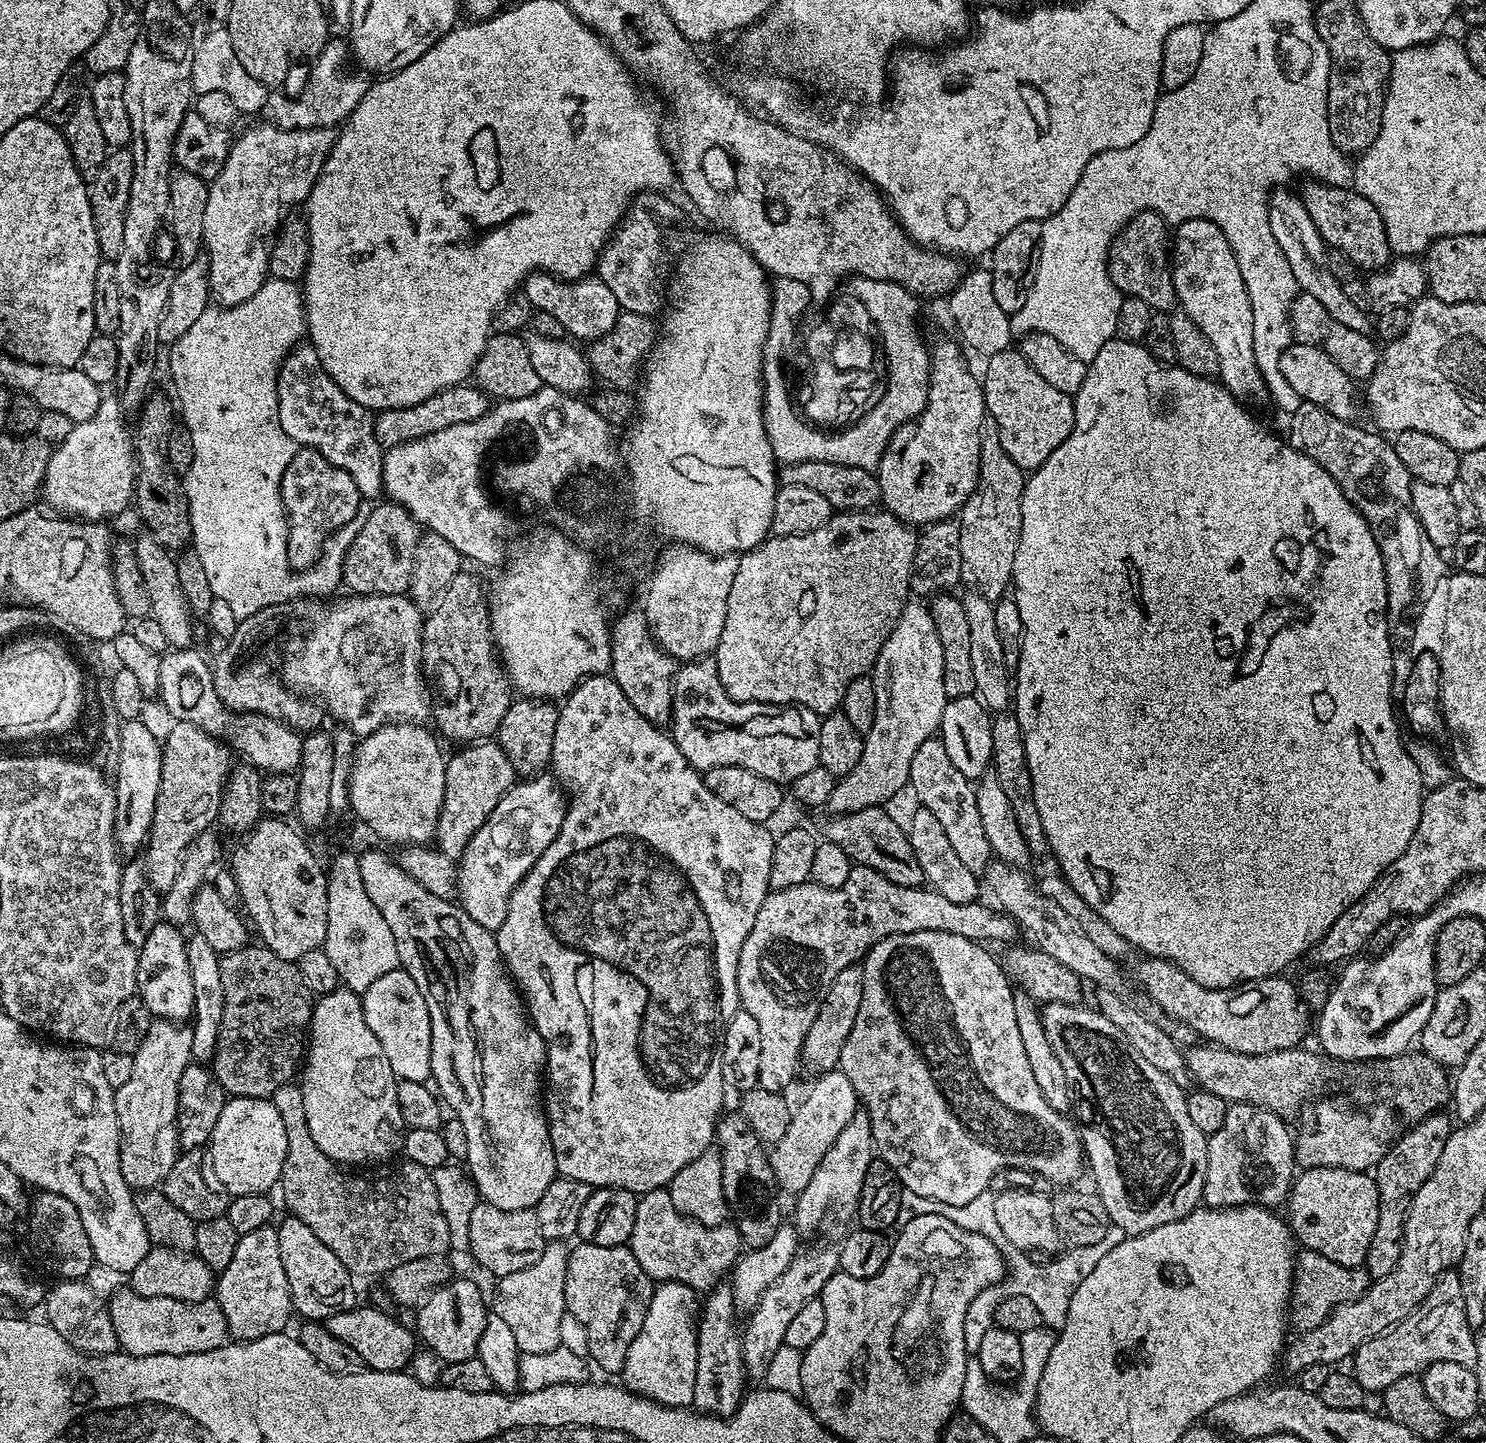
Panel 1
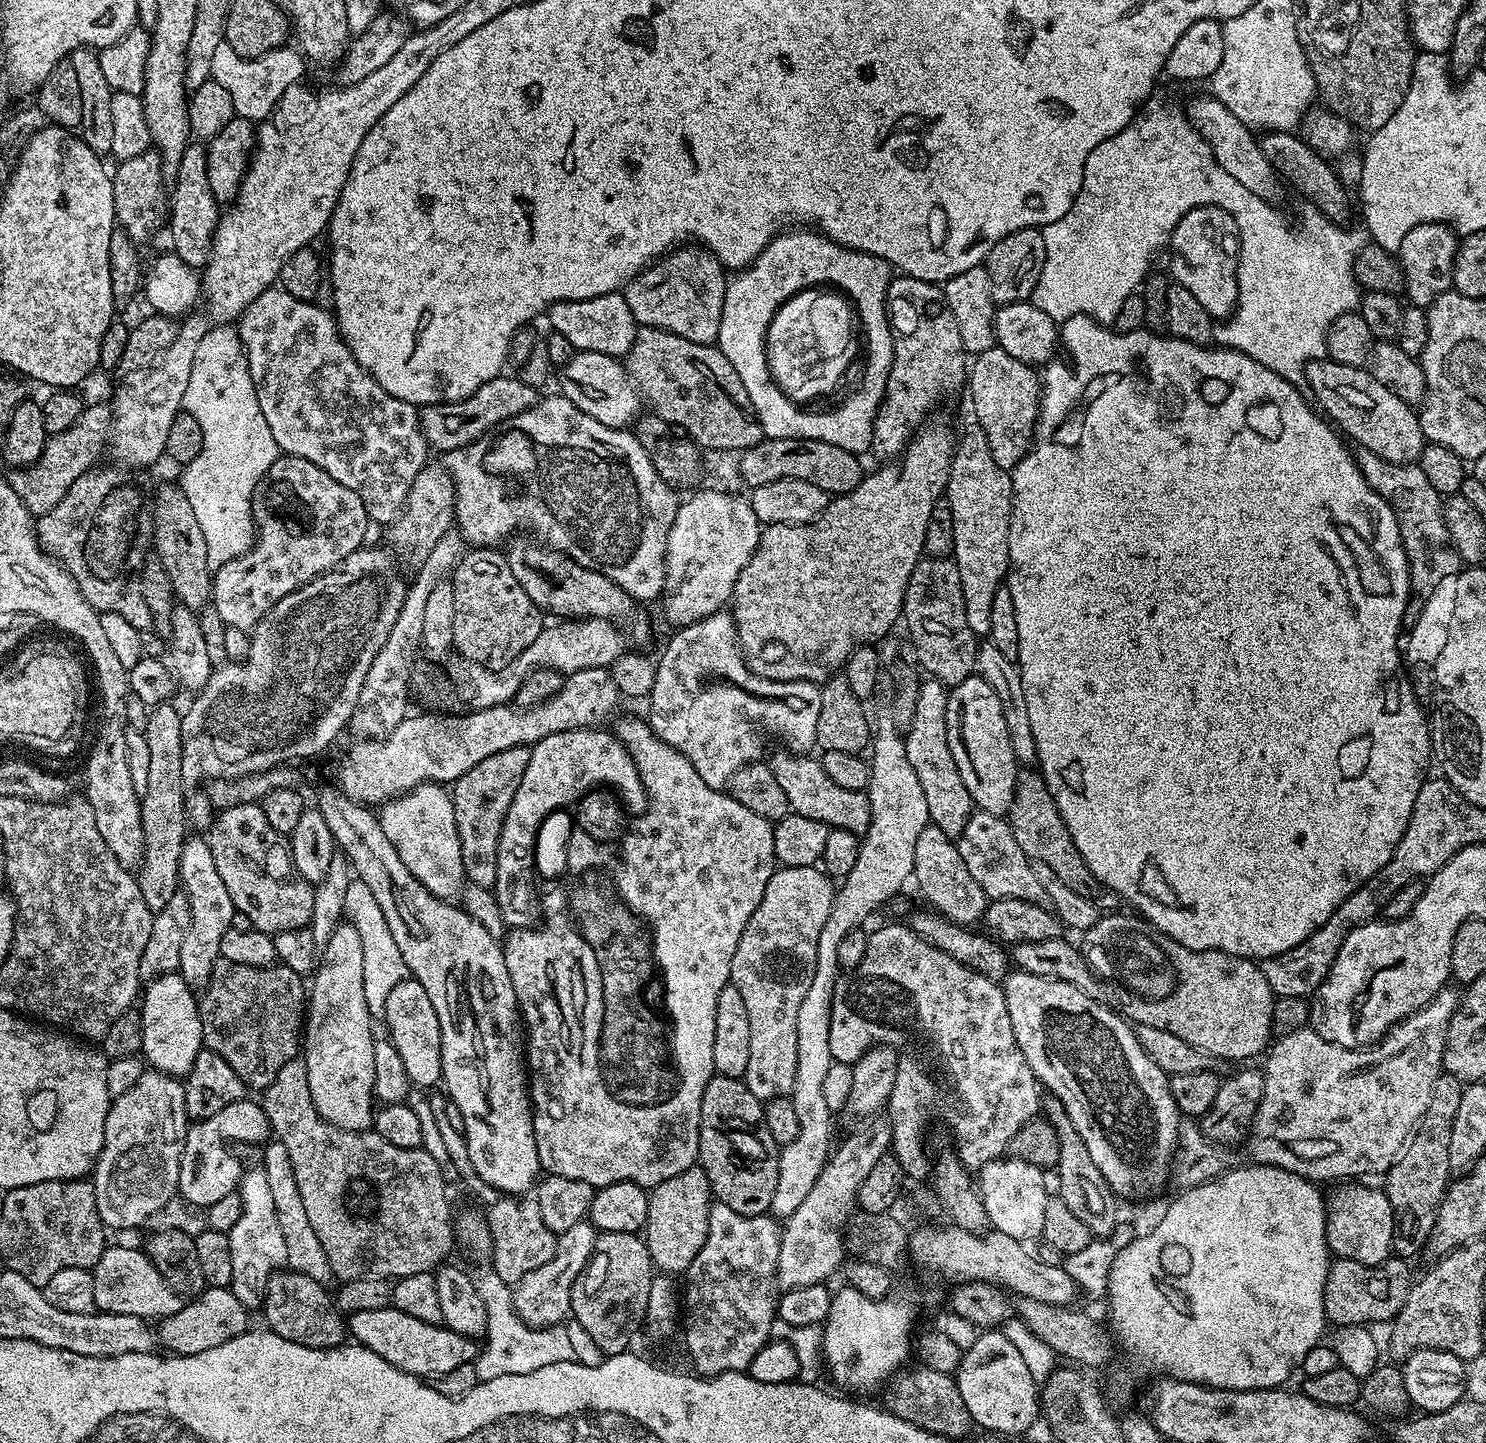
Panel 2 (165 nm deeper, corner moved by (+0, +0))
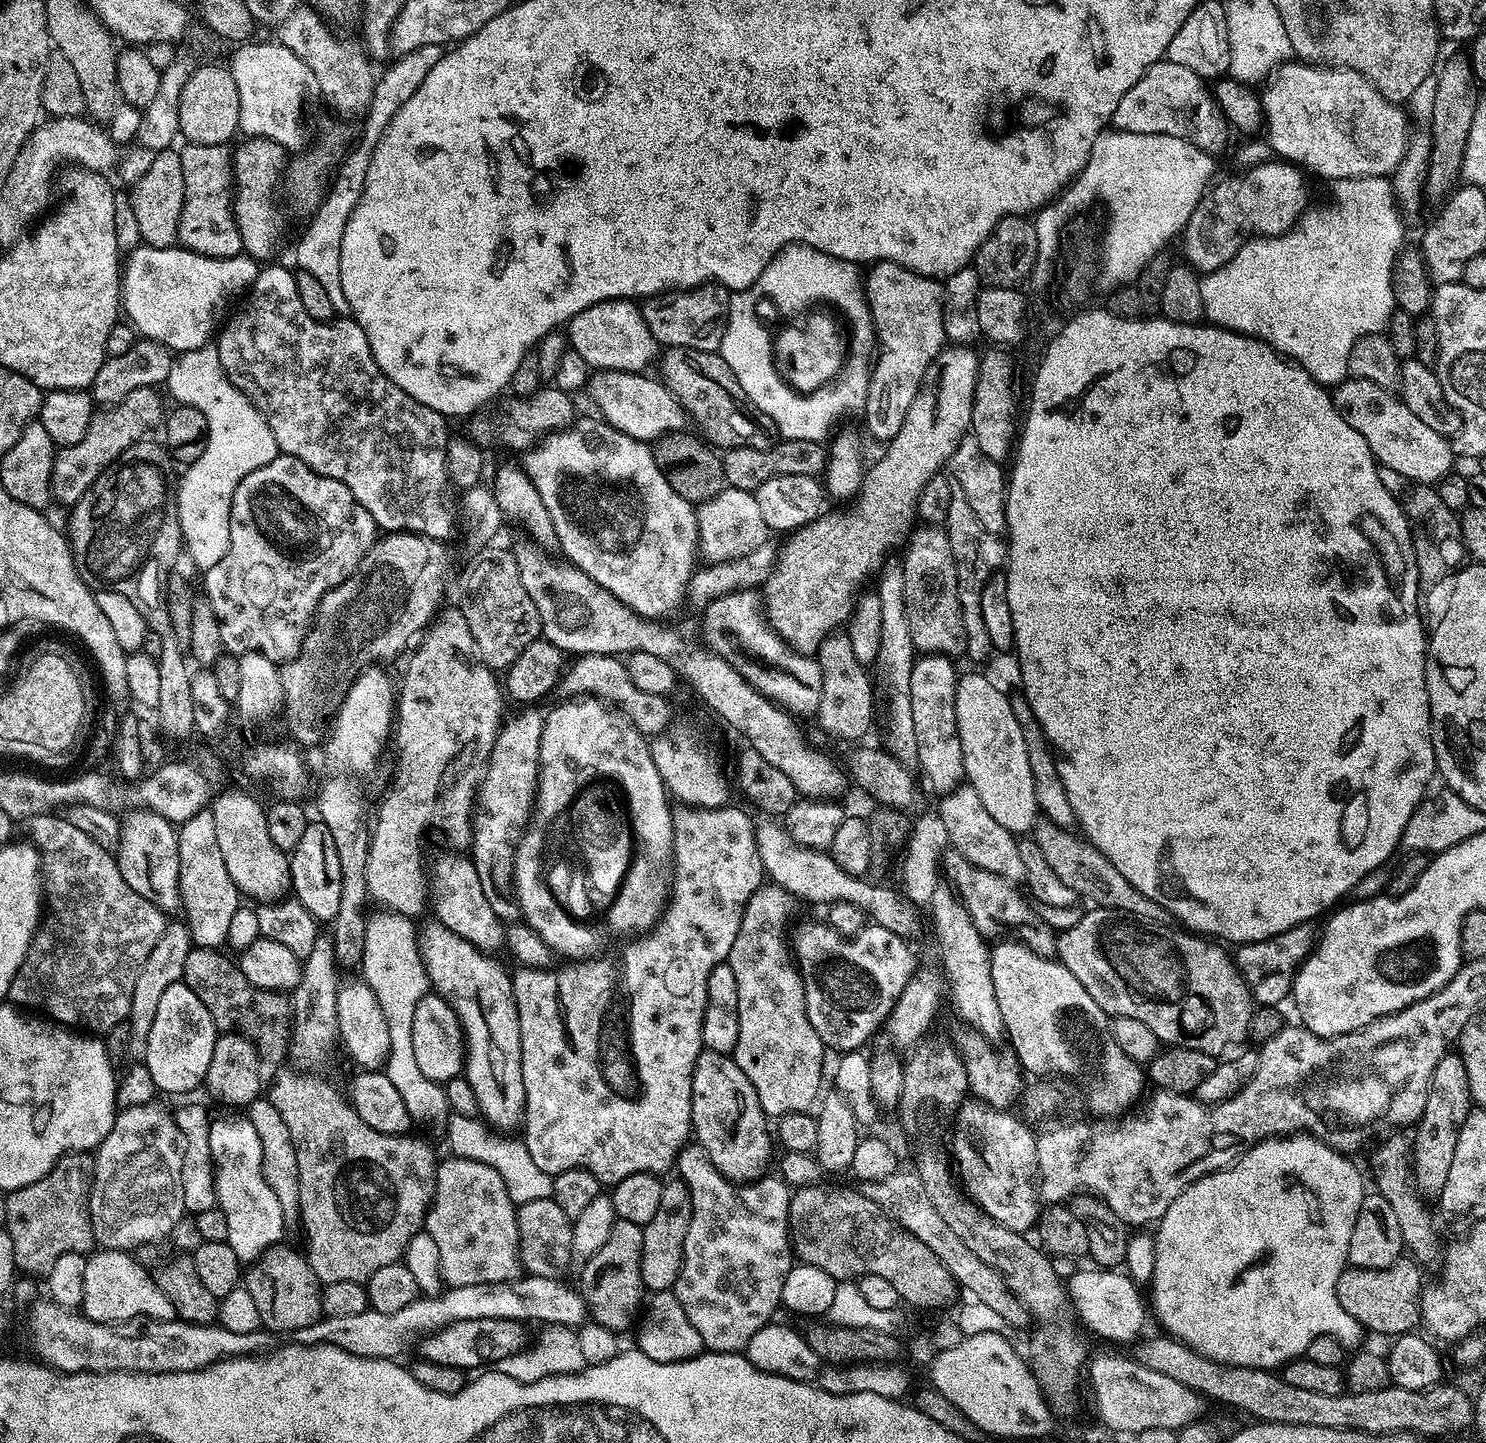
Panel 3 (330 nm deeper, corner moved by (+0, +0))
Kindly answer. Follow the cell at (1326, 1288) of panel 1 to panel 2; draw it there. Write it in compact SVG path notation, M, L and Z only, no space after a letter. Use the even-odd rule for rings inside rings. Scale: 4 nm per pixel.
M1336 1258L1328 1265L1324 1287L1324 1315L1336 1326L1373 1326L1390 1322L1402 1310L1408 1297L1410 1280L1391 1272L1388 1266L1373 1266L1357 1260Z

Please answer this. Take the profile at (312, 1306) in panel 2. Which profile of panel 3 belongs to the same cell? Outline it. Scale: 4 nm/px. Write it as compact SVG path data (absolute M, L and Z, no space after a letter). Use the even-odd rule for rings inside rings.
M287 1243L273 1244L255 1261L247 1265L242 1276L242 1286L258 1306L261 1325L273 1334L291 1334L321 1319L320 1279L308 1264L303 1251L287 1248Z

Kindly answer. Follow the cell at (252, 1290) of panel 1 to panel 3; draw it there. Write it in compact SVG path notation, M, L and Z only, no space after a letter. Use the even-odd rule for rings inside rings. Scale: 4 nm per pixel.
M247 1115L224 1116L209 1123L208 1141L216 1178L216 1202L222 1214L226 1214L228 1245L242 1262L255 1261L266 1249L285 1239L286 1223L278 1197L266 1186L266 1178L262 1178L262 1145L258 1143L258 1133L250 1126Z

